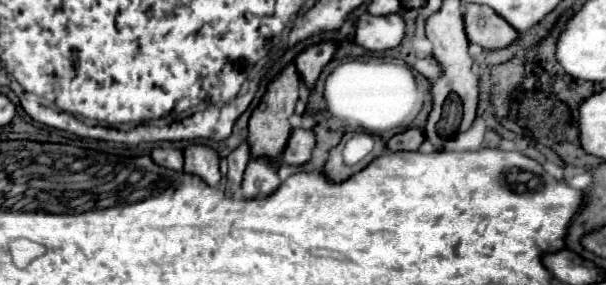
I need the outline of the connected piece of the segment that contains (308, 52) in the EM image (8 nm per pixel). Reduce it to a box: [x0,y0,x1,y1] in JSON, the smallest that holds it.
[295,40,339,88]

